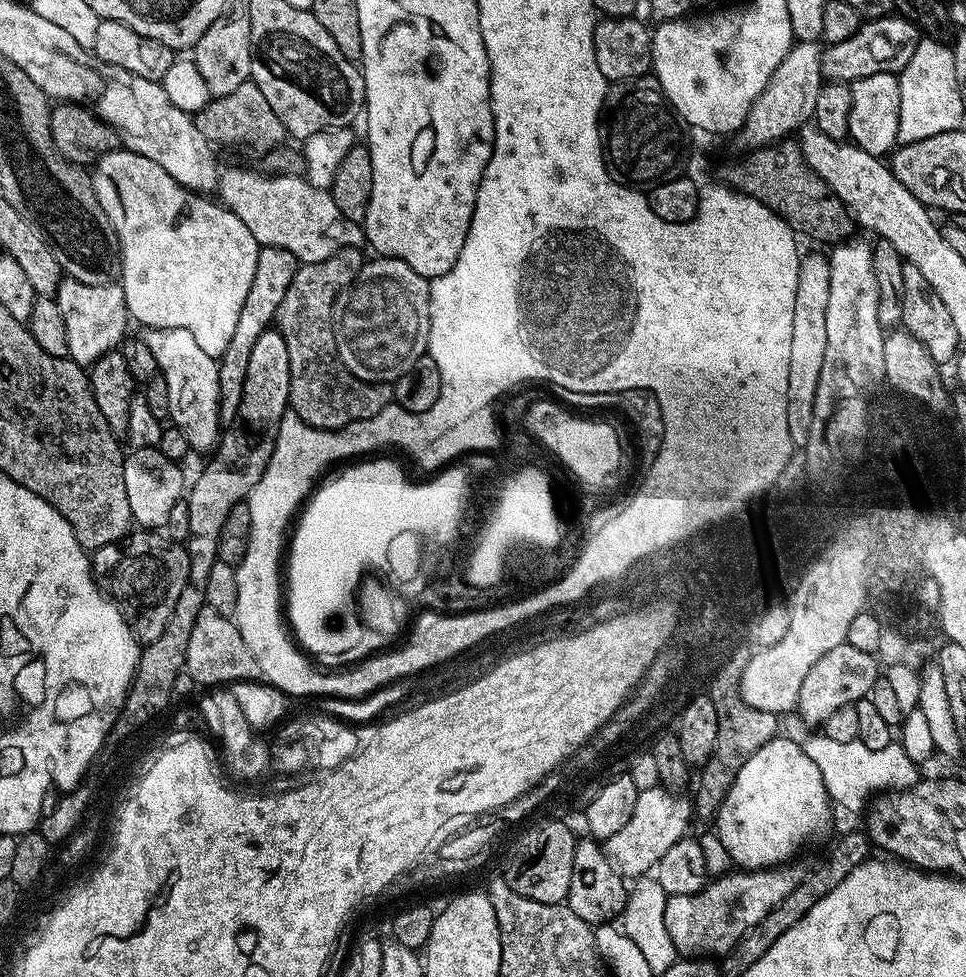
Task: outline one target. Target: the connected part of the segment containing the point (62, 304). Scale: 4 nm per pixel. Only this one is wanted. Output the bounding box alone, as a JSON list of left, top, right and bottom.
[54,278,130,366]

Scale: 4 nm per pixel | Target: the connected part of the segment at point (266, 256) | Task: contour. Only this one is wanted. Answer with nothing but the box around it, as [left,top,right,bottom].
[218,246,300,426]

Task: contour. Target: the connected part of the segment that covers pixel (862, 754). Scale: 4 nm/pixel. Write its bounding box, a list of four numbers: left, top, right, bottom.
[787,714,920,812]

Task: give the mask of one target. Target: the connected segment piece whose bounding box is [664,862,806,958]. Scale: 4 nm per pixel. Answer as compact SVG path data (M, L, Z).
M785 862L763 870L732 870L725 876L709 879L701 892L670 896L666 902L666 934L684 958L720 958L754 926L770 914L804 880L806 868L797 862Z

